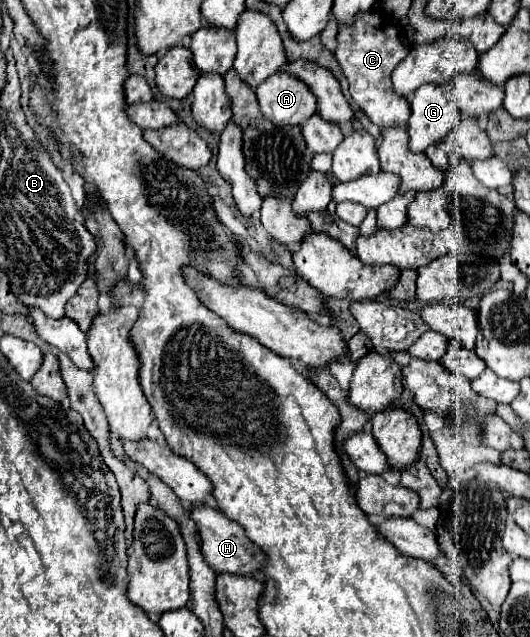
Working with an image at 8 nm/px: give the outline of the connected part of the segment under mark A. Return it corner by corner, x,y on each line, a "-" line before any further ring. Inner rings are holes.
276,71
256,89
266,119
278,125
302,125
316,113
316,97
310,87
290,73

